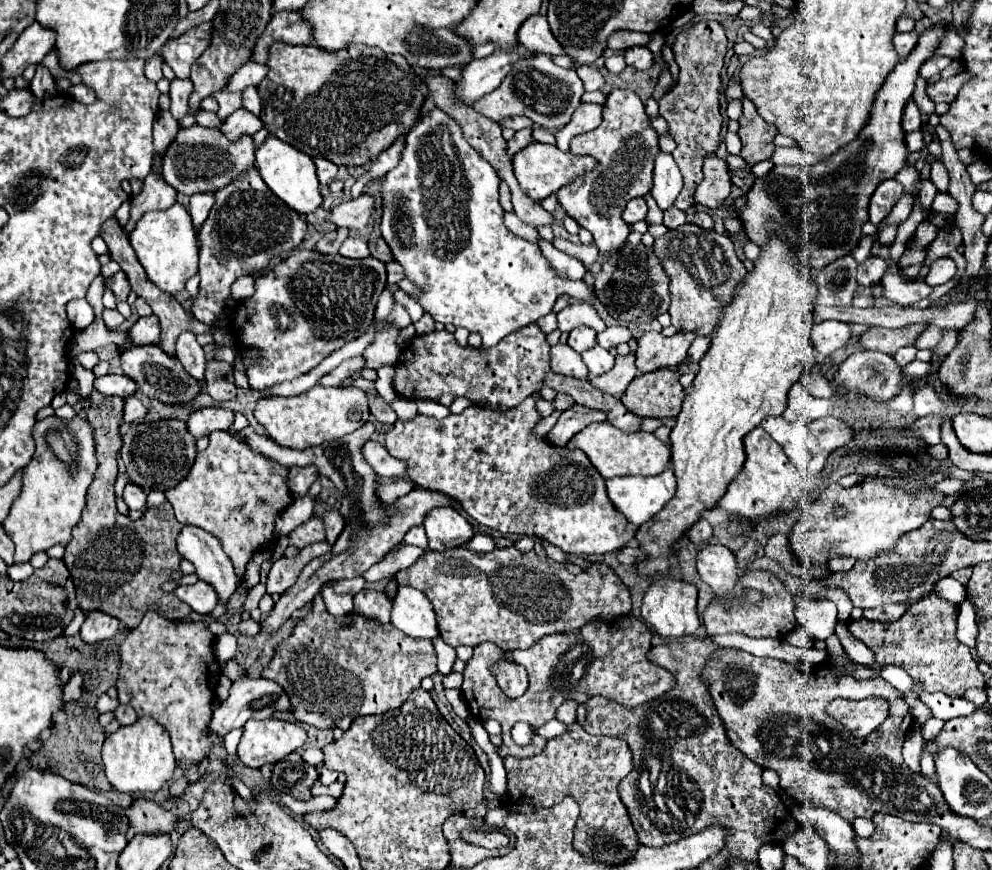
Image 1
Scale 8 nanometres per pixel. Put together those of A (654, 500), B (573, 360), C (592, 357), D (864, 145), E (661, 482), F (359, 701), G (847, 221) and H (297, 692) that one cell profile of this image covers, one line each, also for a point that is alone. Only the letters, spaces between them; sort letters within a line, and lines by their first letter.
A E
B
C
D G
F H

